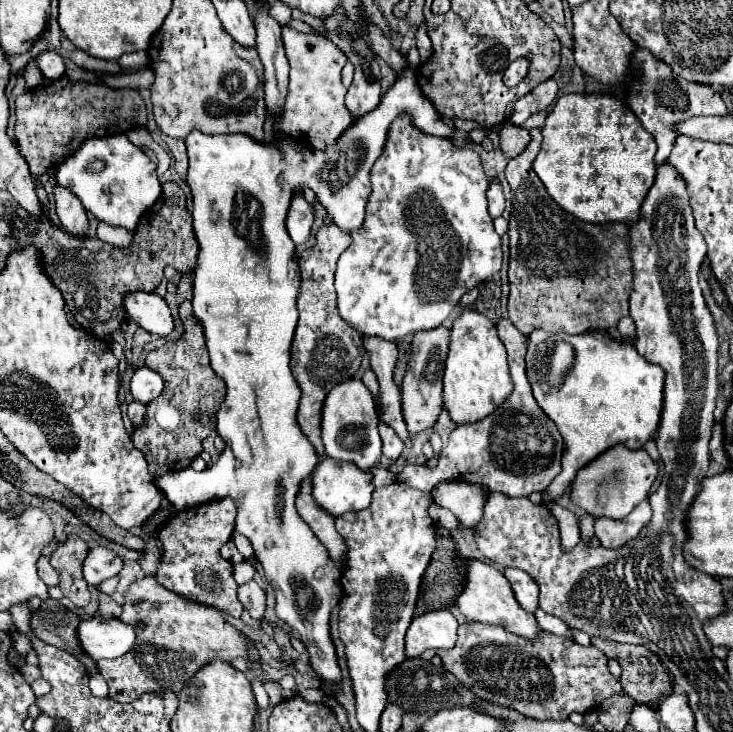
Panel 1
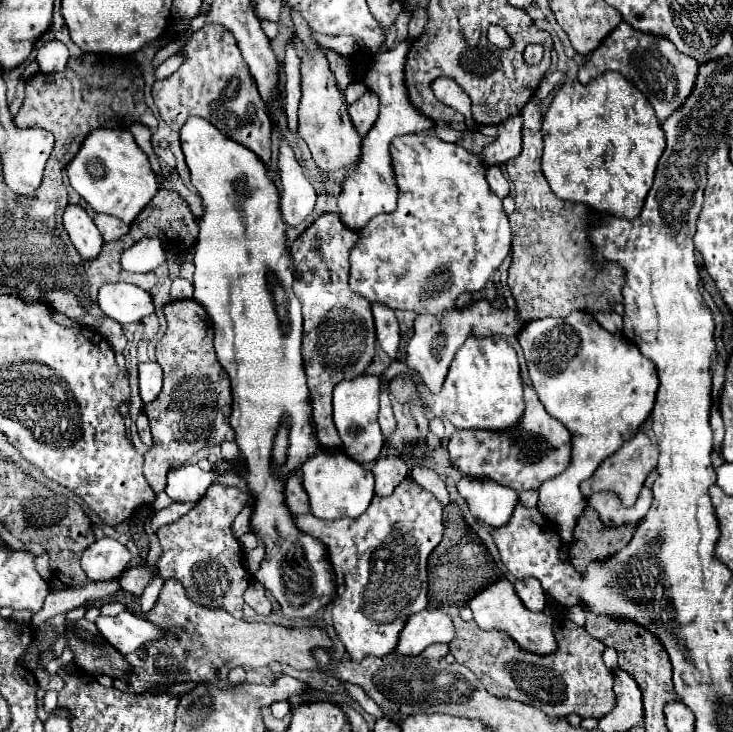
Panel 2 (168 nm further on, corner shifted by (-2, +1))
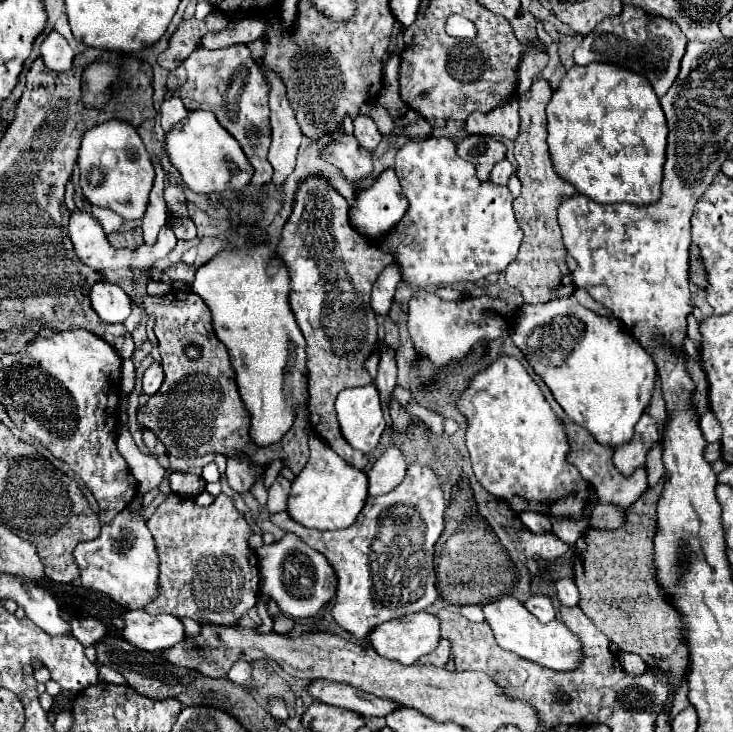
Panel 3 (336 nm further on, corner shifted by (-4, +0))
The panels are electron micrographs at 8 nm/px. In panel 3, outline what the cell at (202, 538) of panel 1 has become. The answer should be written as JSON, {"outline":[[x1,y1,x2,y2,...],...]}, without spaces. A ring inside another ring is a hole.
{"outline":[[171,494,157,512,147,522,159,554,159,592,145,606,147,614,173,614,187,616,195,622,219,622,219,624,237,624,241,616,245,616,257,602,259,594,259,570,257,556,249,550,247,540,251,536,251,528,245,522,243,514,237,512,233,500,227,494,219,494,215,502,207,508,199,508,193,500,179,498]]}

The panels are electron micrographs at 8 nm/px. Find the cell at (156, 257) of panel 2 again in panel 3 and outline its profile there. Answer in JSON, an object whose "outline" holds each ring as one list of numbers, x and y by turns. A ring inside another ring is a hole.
{"outline":[[75,210,75,212,71,214,71,220,69,220,69,238,71,238,73,246,75,246,75,252,77,252,79,260,81,260,83,264,87,264,89,268,99,270,99,272,107,270,107,268,137,268,137,270,141,270,141,272,143,272,143,274,145,274,148,278,148,295,161,296,161,294,168,294,171,290,173,290,172,284,156,282,151,280,151,276,149,276,151,268,153,268,159,260,163,260,163,258,165,258,165,256,167,256,167,254,175,248,175,244,177,244,177,238,175,238,175,234,173,234,173,230,171,230,171,226,169,226,169,224,165,224,165,226,163,226,163,230,159,232,157,242,155,242,153,246,141,244,141,246,139,246,139,248,135,248,135,250,127,250,127,248,117,250,117,248,113,248,113,246,109,244,107,236,103,234,103,228,99,226,99,220,91,218,91,216,89,216,87,212,83,212,83,210]]}

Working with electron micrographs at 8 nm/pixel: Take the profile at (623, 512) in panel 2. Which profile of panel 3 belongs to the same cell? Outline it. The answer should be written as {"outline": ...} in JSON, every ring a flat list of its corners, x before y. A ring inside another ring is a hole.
{"outline":[[565,422,563,430,565,430,567,440,569,440,567,460,573,462,573,466,581,472,581,476,587,478,593,484,595,492,599,494,599,502,601,504,613,504,613,506,617,506,621,510,627,510,631,504,635,504,647,492,647,474,645,474,645,468,639,468,639,470,635,470,633,476,625,478,625,476,621,476,617,472,617,468,611,462,611,456,613,456,611,448,597,444,593,440,593,436,585,428,581,428,581,426,573,424,573,422]]}

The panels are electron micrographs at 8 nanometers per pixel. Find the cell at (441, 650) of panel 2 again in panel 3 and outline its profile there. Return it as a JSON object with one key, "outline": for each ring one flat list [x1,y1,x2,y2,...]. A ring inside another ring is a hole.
{"outline":[[441,640,439,646,431,654,419,658,419,662,421,664,433,664,433,666,445,666,447,658,449,658,449,652,451,652,451,644,447,640]]}

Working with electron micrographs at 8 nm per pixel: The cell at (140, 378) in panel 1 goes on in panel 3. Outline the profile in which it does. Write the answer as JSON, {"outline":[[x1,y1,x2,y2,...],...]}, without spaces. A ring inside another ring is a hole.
{"outline":[[153,362,143,374,143,392,147,396,153,396,161,388,161,384,163,384,163,368,157,362]]}

